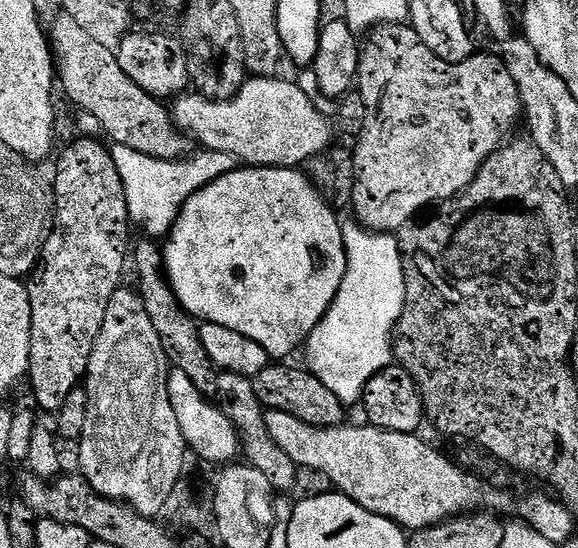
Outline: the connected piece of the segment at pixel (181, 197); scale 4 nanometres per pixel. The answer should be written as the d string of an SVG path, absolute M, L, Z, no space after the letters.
M120 148L117 168L127 197L129 218L149 234L146 236L168 236L186 201L211 181L236 168L237 161L232 155L206 150L202 150L200 154L184 159L156 159L135 153L135 149Z

